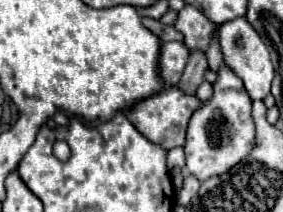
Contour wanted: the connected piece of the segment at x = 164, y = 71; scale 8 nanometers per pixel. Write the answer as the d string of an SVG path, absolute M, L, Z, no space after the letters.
M163 42L159 58L159 70L163 82L169 86L177 86L187 60L189 60L189 50L185 50L183 42Z

